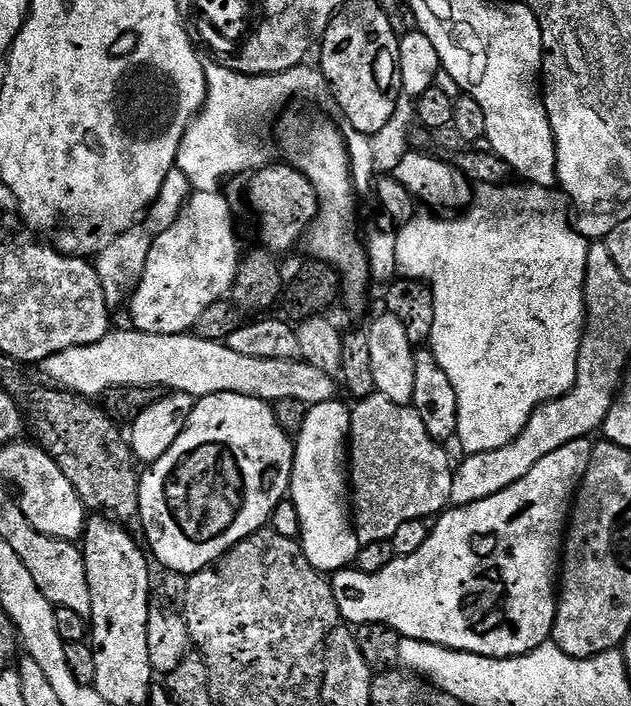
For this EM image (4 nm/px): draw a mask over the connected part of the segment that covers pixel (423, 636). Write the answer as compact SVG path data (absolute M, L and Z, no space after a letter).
M588 438L570 442L550 454L546 454L546 458L542 458L542 462L538 462L538 466L534 466L534 470L530 470L530 474L526 474L526 478L518 478L518 482L514 482L514 486L506 486L506 490L502 490L490 498L482 498L482 502L449 507L431 525L426 542L422 542L422 550L418 550L418 554L393 558L390 566L386 566L374 574L355 570L335 573L331 577L330 583L332 594L338 604L341 621L352 626L385 624L393 628L403 639L421 640L427 644L437 644L443 648L449 648L455 652L473 652L491 660L509 660L515 656L524 656L528 652L533 652L538 646L549 643L556 617L558 569L562 564L562 545L566 539L566 514L571 513L576 489L580 487L586 470L590 466L592 446L593 441Z

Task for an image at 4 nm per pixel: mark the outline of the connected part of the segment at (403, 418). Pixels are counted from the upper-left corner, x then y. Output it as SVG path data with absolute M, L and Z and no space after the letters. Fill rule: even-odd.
M379 394L367 396L355 407L351 409L352 421L348 431L352 524L361 545L391 541L394 530L398 530L402 522L427 521L428 516L439 517L449 507L454 468L451 463L448 465L447 454L436 449L439 447L430 438L417 408L395 404Z

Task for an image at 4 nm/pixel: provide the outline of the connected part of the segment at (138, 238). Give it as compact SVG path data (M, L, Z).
M178 170L172 171L162 186L160 197L140 217L138 223L130 230L126 230L126 234L114 238L114 242L110 242L110 246L106 246L106 250L102 250L100 255L95 257L96 273L102 282L102 290L109 309L116 310L123 300L125 303L126 297L140 283L142 270L146 270L146 258L150 258L150 246L154 246L154 238L158 238L158 234L174 226L174 222L189 203L188 192L190 193L190 185L186 174Z

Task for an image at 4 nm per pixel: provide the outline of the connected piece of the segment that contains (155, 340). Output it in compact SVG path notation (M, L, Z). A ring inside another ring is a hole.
M109 330L102 339L86 346L62 350L42 361L43 379L66 392L100 398L106 390L118 386L142 386L184 392L190 397L212 396L229 392L250 398L277 402L297 400L303 406L337 399L337 381L314 370L303 360L282 358L250 358L228 348L218 340L203 340L195 334L159 336L135 330Z

